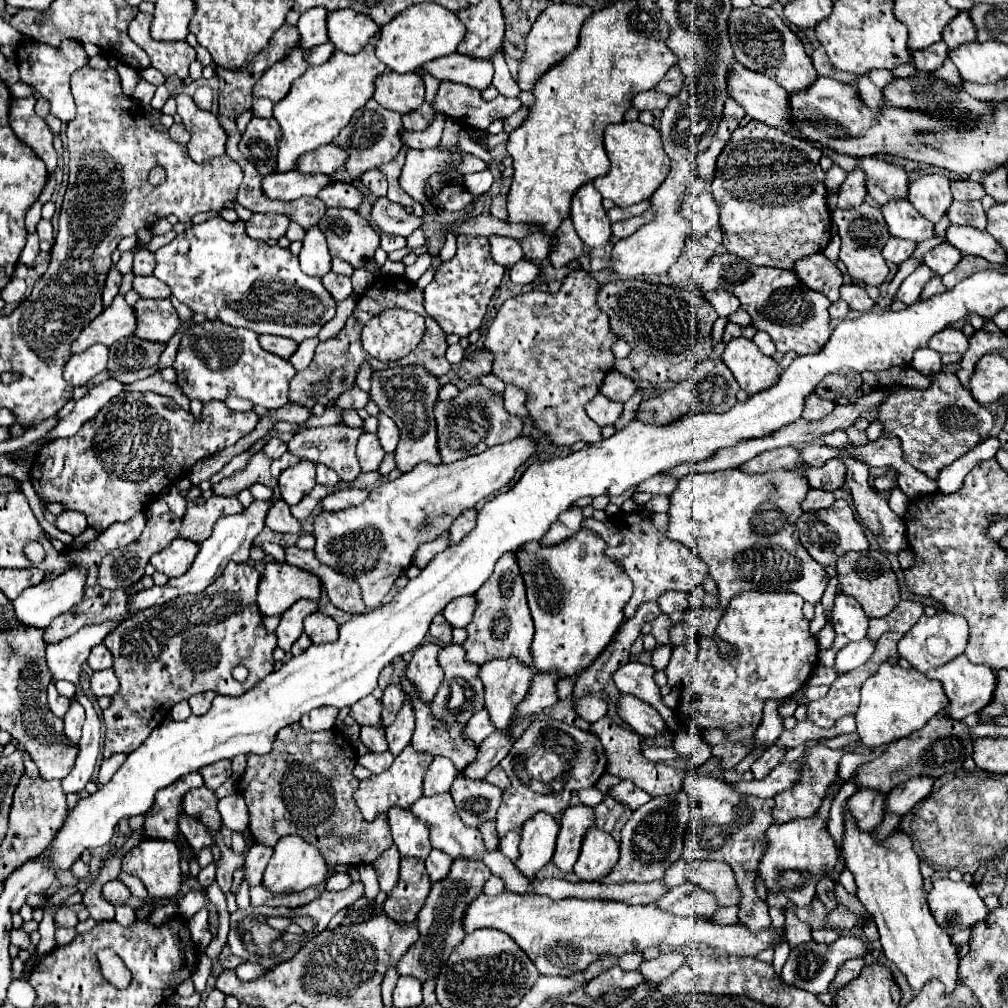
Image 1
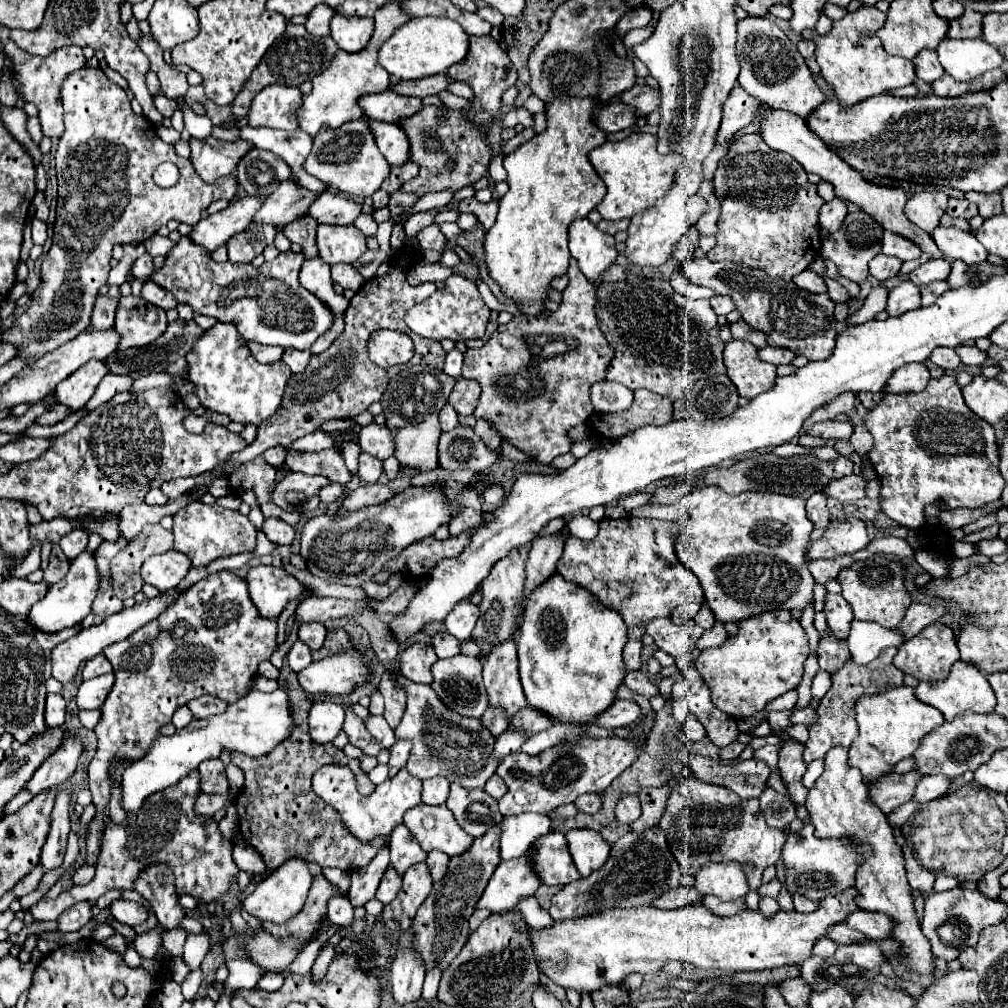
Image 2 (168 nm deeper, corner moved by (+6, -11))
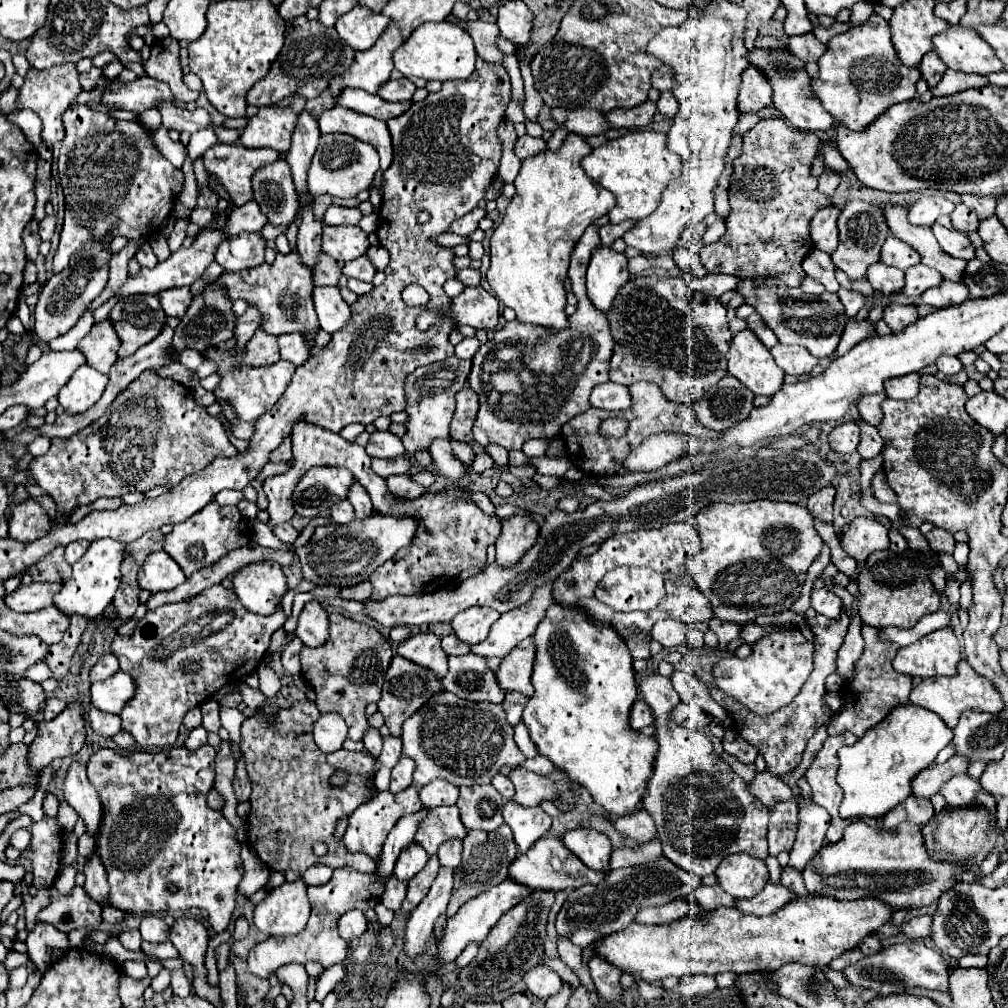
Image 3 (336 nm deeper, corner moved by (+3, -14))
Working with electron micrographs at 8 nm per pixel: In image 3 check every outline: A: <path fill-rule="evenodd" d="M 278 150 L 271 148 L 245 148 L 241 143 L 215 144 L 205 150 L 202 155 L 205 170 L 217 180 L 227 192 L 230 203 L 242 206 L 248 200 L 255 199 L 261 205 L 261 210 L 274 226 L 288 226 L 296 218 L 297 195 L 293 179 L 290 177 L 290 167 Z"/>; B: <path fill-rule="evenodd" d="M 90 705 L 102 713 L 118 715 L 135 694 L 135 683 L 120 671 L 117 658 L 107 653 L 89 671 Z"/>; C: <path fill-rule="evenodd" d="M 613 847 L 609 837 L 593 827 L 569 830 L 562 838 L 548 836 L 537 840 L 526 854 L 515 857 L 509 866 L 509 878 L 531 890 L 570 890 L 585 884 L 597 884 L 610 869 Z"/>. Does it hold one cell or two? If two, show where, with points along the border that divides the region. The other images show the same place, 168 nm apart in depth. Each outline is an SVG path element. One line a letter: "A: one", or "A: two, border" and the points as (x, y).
A: two, border (279, 158), (265, 162), (253, 172), (250, 177), (252, 198)
B: two, border (119, 671), (104, 679), (92, 682)
C: two, border (563, 839), (562, 843), (583, 863), (595, 871), (602, 871), (604, 873)

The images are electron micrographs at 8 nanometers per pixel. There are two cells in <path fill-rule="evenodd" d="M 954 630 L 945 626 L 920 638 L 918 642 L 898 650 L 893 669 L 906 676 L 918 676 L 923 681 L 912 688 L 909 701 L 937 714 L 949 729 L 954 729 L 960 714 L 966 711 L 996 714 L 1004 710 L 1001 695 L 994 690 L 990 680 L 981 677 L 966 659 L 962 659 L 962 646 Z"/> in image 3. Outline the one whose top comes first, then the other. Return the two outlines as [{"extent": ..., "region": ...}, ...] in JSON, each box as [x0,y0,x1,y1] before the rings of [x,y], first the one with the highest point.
[{"extent":[893,626,962,678],"region":[[[945,626],[898,650],[893,669],[906,676],[919,678],[952,677],[962,660],[962,646],[954,630]]]},{"extent":[909,659,1004,729],"region":[[[966,659],[958,662],[957,671],[952,677],[938,676],[923,679],[919,685],[912,688],[909,701],[939,715],[949,729],[956,727],[960,714],[966,711],[996,714],[1004,710],[1001,695],[994,690],[992,682],[977,674]]]}]

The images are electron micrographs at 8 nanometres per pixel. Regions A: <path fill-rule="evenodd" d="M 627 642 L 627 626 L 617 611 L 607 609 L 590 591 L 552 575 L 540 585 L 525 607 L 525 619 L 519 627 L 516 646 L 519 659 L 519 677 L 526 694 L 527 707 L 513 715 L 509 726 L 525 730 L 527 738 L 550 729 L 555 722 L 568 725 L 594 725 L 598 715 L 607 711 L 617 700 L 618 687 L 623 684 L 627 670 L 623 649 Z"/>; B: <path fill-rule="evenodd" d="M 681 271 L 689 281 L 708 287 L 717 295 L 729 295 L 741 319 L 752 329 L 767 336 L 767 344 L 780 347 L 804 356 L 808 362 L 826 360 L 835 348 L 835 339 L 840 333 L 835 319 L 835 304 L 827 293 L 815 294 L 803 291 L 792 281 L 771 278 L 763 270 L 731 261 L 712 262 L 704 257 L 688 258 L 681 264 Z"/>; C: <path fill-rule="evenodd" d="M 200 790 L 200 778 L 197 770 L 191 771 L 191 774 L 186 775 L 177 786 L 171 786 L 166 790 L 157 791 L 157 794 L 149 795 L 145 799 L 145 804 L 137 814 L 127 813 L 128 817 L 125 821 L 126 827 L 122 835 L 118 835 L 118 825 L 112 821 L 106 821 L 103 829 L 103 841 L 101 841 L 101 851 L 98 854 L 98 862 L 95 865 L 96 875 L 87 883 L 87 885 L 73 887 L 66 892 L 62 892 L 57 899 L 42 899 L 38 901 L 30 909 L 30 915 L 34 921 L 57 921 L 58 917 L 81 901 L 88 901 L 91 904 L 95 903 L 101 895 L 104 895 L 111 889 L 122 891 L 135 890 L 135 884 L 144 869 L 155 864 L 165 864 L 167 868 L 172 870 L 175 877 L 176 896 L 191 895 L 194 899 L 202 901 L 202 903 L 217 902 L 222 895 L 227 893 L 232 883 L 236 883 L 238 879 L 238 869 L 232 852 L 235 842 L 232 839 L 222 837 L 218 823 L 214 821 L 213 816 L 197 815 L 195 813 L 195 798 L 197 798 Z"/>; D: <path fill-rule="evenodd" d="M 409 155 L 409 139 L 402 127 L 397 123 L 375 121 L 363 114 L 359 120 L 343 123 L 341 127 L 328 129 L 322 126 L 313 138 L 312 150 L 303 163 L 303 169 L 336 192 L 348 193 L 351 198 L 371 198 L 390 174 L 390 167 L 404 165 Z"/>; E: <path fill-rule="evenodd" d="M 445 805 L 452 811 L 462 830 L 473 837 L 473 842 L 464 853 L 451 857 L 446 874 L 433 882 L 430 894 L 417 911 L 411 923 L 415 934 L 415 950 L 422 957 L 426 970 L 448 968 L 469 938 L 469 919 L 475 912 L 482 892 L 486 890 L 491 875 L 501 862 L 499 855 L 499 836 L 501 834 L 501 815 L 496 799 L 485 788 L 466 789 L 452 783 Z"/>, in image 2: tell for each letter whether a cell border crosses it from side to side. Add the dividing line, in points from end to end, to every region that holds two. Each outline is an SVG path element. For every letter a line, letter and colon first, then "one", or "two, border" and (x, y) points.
A: two, border (527, 706), (544, 712), (555, 721)
B: one
C: one
D: two, border (360, 118), (368, 127), (375, 140), (377, 149), (391, 165)
E: two, border (500, 825), (494, 824), (486, 832), (473, 838)

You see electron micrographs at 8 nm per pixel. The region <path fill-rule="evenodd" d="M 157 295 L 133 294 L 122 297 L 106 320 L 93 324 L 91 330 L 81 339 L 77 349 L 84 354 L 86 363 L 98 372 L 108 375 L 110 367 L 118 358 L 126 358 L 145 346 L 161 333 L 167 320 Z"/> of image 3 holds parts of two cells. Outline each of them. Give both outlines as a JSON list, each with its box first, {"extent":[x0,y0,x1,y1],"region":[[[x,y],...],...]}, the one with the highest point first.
[{"extent":[108,294,167,358],"region":[[[133,294],[122,297],[108,318],[120,340],[118,358],[126,358],[161,333],[167,320],[157,295]]]},{"extent":[77,318,120,375],"region":[[[110,318],[94,323],[77,345],[77,349],[84,354],[86,363],[105,375],[108,375],[110,367],[118,359],[118,347],[120,340]]]}]

